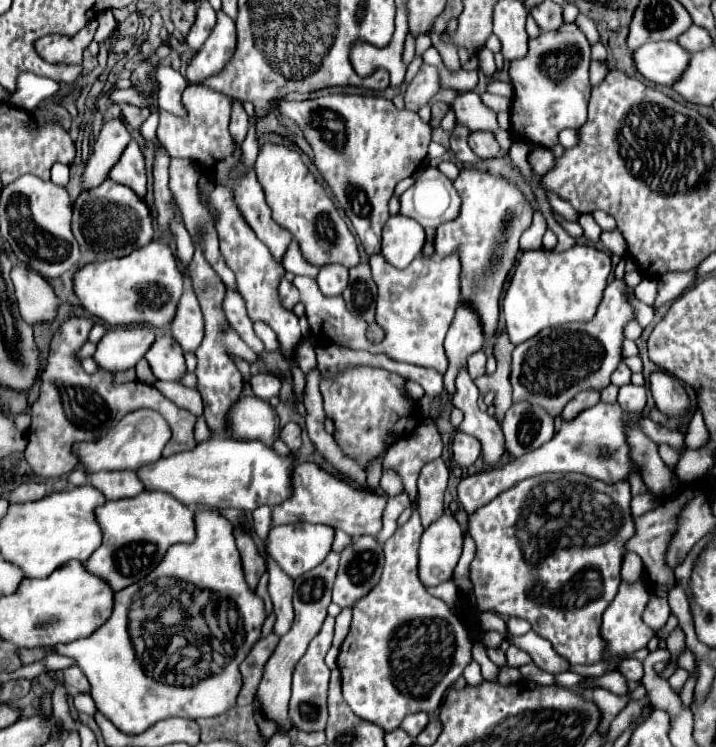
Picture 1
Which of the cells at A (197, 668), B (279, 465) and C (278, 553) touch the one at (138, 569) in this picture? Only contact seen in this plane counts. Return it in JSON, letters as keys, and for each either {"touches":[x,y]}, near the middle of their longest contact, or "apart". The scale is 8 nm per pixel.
{"A":{"touches":[164,554]},"B":{"touches":[172,495]},"C":"apart"}

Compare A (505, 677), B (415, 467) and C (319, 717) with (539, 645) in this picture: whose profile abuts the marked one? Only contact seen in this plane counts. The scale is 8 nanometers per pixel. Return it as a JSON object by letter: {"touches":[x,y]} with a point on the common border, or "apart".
{"A":"apart","B":"apart","C":"apart"}

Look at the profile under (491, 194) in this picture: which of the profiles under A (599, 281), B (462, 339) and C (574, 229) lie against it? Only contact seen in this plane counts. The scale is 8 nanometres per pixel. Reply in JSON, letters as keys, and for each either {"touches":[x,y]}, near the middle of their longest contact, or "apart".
{"A":{"touches":[515,263]},"B":{"touches":[477,316]},"C":"apart"}

